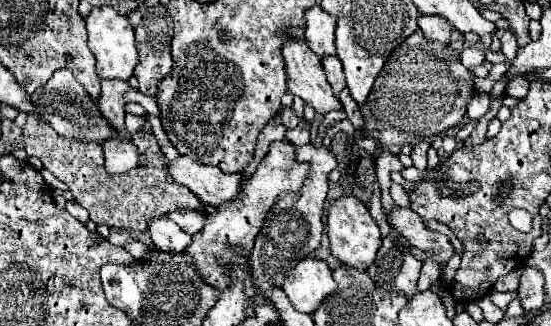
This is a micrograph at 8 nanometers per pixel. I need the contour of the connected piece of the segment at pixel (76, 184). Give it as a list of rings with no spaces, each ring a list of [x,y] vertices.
[[[29,115],[27,123],[23,127],[23,141],[27,155],[35,155],[41,159],[43,167],[51,171],[59,181],[63,181],[69,191],[73,193],[75,201],[89,211],[91,221],[105,223],[107,227],[123,229],[123,231],[147,231],[147,219],[167,215],[175,209],[203,209],[205,205],[189,193],[183,185],[175,183],[167,169],[165,161],[161,157],[161,149],[151,135],[151,149],[153,153],[153,165],[151,167],[137,167],[123,175],[109,175],[103,167],[103,151],[101,145],[95,143],[83,143],[83,141],[67,141],[59,137],[51,125],[43,125],[39,117]]]

